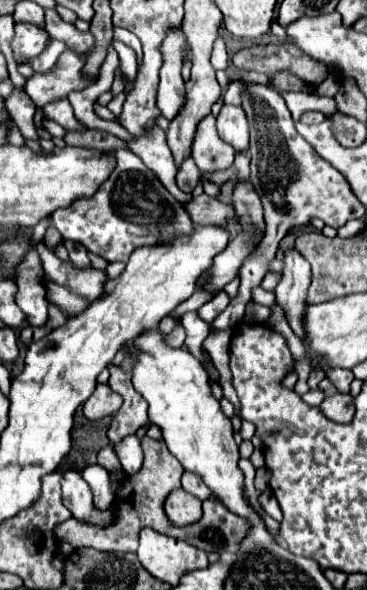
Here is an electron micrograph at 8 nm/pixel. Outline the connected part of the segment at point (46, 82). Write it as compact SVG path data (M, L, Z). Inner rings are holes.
M65 51L55 67L47 73L35 73L25 83L25 93L33 99L37 107L43 107L55 99L67 97L69 91L85 89L87 85L95 83L93 79L83 77L81 69L85 65L85 59L79 57L75 51Z

